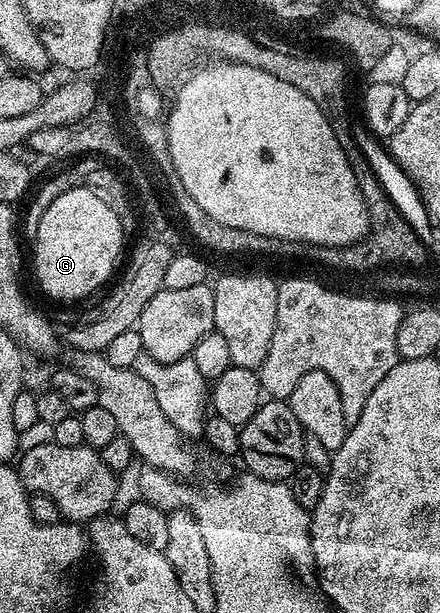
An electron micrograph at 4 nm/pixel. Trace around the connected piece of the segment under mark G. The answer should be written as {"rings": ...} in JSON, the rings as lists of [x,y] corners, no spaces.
{"rings":[[[86,188],[69,190],[60,195],[43,213],[39,220],[36,237],[32,238],[33,269],[37,272],[37,281],[41,289],[49,297],[57,301],[77,301],[88,293],[93,293],[113,273],[117,260],[121,257],[123,236],[120,220],[115,211],[94,196],[94,192]]]}

